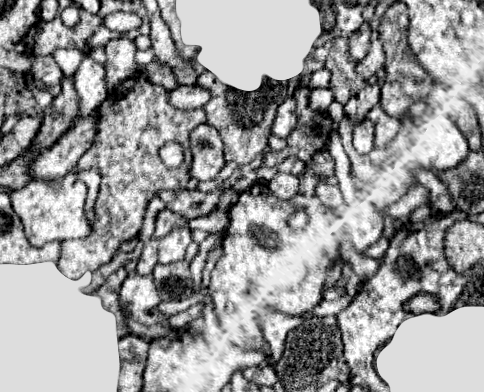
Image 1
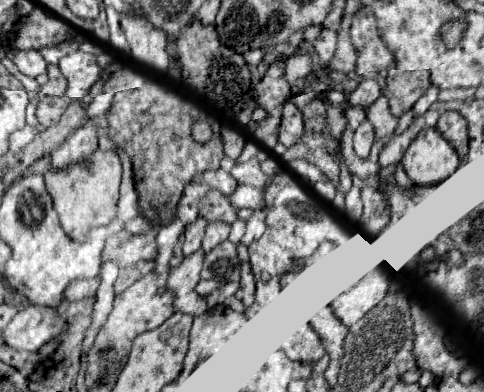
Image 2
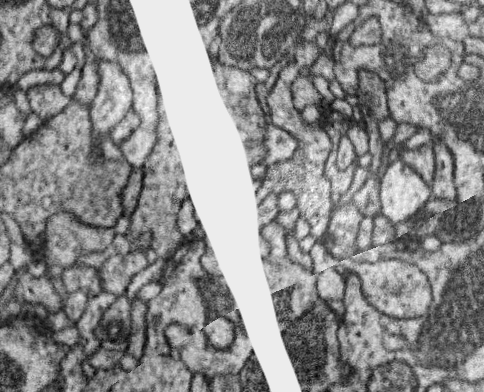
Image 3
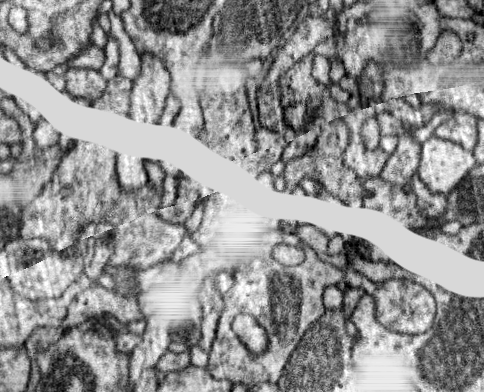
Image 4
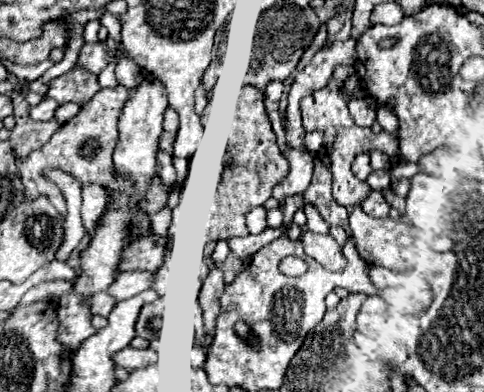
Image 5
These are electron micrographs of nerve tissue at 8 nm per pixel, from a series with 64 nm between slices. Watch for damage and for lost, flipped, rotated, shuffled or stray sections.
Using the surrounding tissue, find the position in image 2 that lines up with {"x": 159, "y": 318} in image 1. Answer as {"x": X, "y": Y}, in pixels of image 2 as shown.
{"x": 202, "y": 298}

